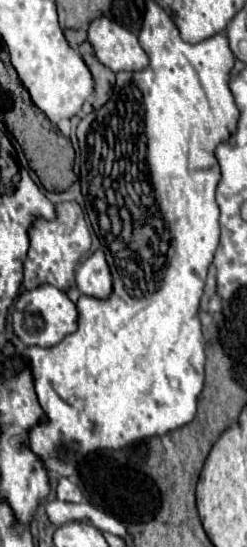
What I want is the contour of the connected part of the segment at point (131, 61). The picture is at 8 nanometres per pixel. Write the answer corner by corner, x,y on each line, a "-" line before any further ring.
98,17
90,23
88,41
94,47
98,61
114,73
148,67
148,55
140,47
138,37
108,17

